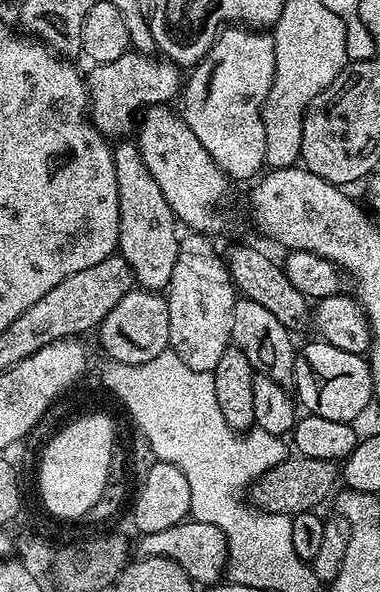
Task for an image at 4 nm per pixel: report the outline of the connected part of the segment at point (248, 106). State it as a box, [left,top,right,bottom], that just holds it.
[179,24,275,179]

